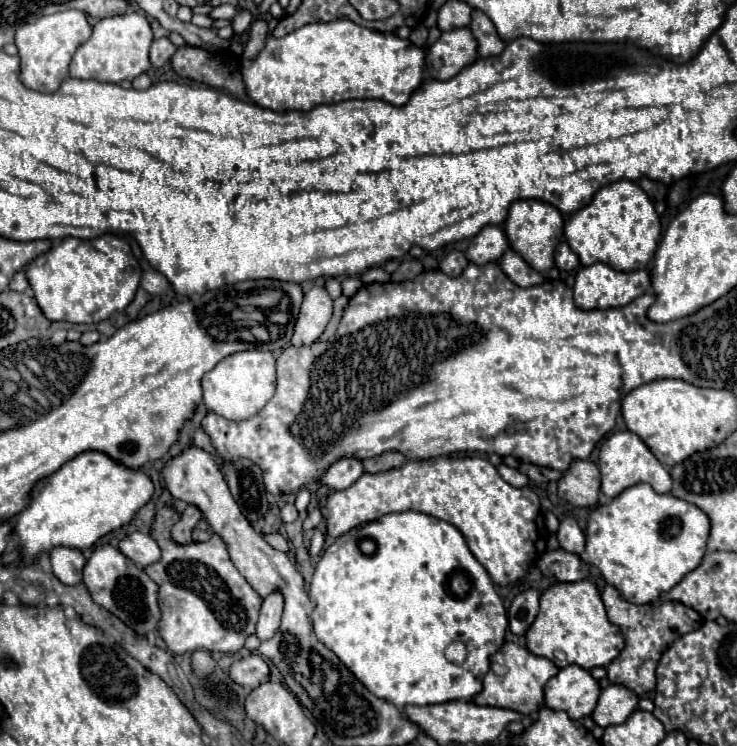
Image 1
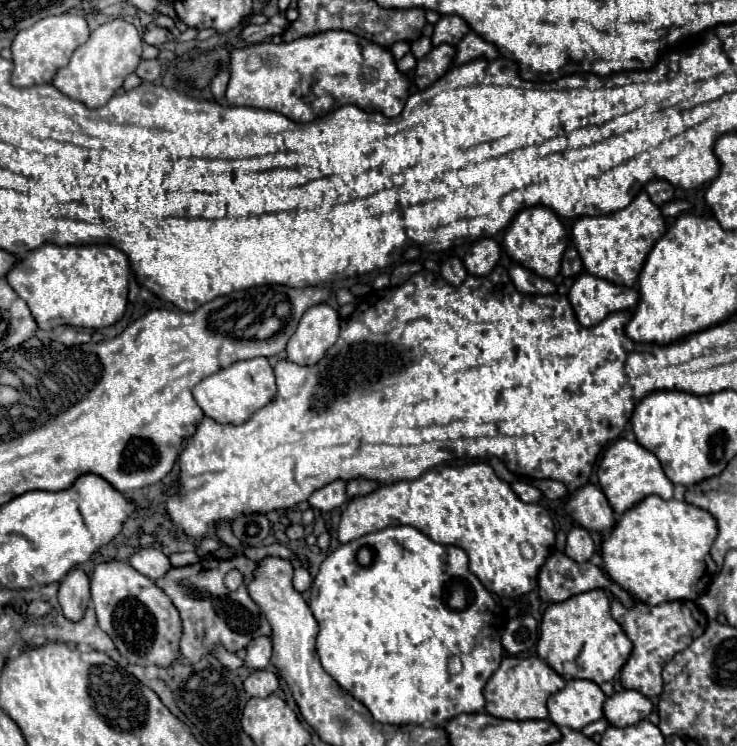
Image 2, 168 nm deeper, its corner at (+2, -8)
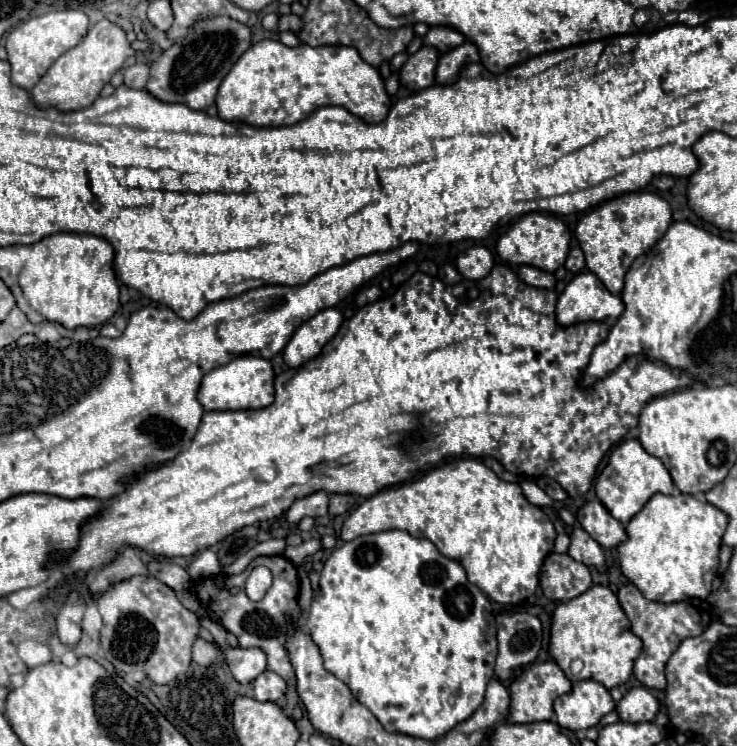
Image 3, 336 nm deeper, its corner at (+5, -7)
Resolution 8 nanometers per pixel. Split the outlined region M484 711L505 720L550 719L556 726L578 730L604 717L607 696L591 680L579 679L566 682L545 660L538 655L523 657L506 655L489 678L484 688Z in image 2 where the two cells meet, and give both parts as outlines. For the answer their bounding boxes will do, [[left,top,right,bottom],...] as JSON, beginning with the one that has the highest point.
[[484,655,566,720],[547,680,607,730]]

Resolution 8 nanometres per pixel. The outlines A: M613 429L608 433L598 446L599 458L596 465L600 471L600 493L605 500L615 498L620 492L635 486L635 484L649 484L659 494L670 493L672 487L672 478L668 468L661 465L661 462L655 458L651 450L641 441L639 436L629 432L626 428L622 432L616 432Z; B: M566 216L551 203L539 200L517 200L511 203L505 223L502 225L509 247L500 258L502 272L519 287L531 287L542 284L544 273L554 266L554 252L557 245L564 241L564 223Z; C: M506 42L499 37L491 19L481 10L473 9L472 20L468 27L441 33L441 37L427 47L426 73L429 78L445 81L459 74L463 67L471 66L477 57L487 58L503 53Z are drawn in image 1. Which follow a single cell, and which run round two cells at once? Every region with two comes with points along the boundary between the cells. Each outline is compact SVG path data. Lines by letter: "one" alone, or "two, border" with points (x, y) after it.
A: one
B: two, border (509, 245), (524, 261), (542, 274)
C: two, border (468, 26), (474, 37), (478, 56)

